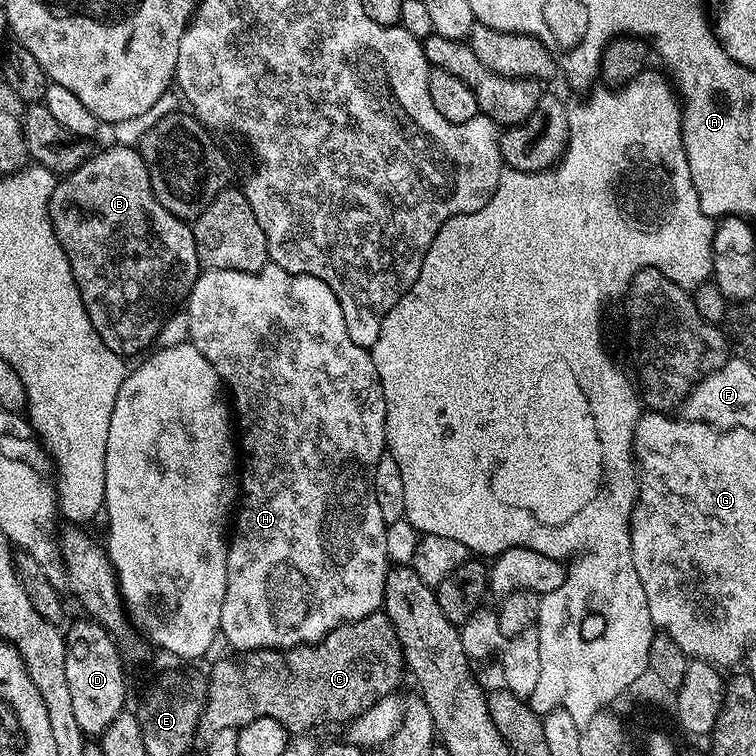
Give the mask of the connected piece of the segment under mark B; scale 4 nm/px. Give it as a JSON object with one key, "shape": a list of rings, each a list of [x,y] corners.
{"shape":[[[124,144],[93,151],[85,164],[57,179],[48,213],[54,234],[70,262],[82,306],[86,306],[86,314],[102,342],[125,358],[147,353],[157,343],[164,321],[187,301],[202,269],[191,227],[158,202],[139,151]]]}

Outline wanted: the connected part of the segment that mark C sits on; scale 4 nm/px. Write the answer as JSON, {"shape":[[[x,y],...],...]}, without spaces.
{"shape":[[[384,611],[372,612],[369,616],[363,616],[361,620],[350,620],[341,622],[334,630],[330,630],[322,639],[314,644],[299,644],[293,648],[254,648],[241,651],[236,656],[224,656],[216,664],[216,677],[213,675],[208,682],[208,700],[204,703],[204,712],[200,716],[199,731],[204,734],[211,734],[218,730],[239,730],[246,727],[254,718],[274,718],[274,722],[282,722],[282,726],[292,734],[308,734],[311,728],[324,728],[327,724],[347,725],[349,722],[362,715],[370,706],[374,706],[382,698],[393,695],[397,691],[400,679],[406,676],[406,665],[402,646],[398,642],[398,634],[390,622],[390,618]]]}

